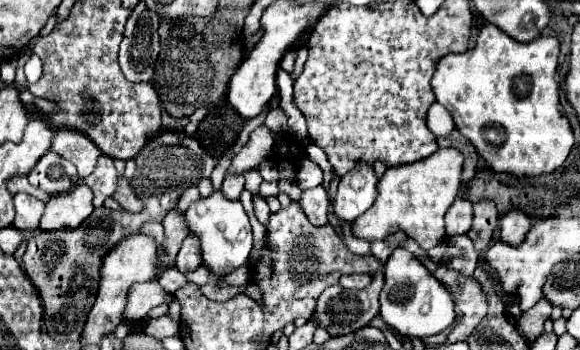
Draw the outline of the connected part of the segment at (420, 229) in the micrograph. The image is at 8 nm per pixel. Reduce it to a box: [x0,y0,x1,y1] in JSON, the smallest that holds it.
[352,147,464,249]

